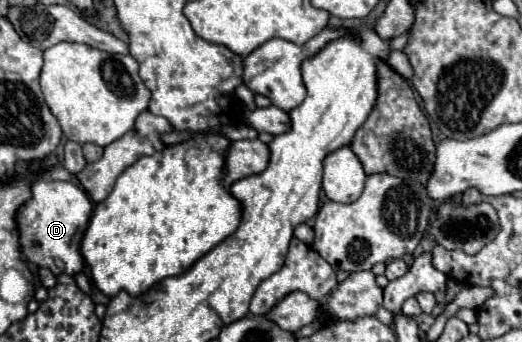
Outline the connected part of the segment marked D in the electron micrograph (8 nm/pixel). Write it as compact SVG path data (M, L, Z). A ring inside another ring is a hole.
M37 179L31 187L31 193L33 197L17 213L23 259L35 263L37 267L51 267L55 275L61 273L57 261L65 263L67 275L81 273L85 261L81 257L79 247L91 219L93 201L85 193L85 189L81 189L71 181Z

